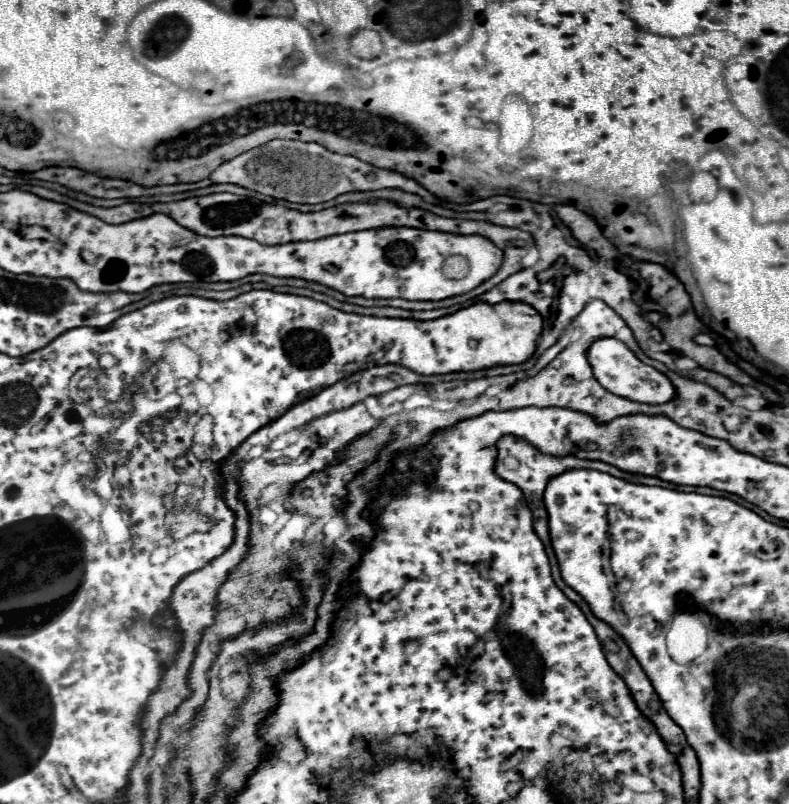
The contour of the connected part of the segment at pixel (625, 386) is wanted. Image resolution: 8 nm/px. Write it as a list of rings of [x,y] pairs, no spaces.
[[[600,337],[596,339],[588,351],[586,351],[588,363],[594,371],[596,381],[608,389],[614,395],[640,401],[640,403],[666,403],[668,399],[674,397],[674,387],[668,381],[666,375],[656,371],[654,367],[642,363],[622,341],[616,341],[614,337]]]

